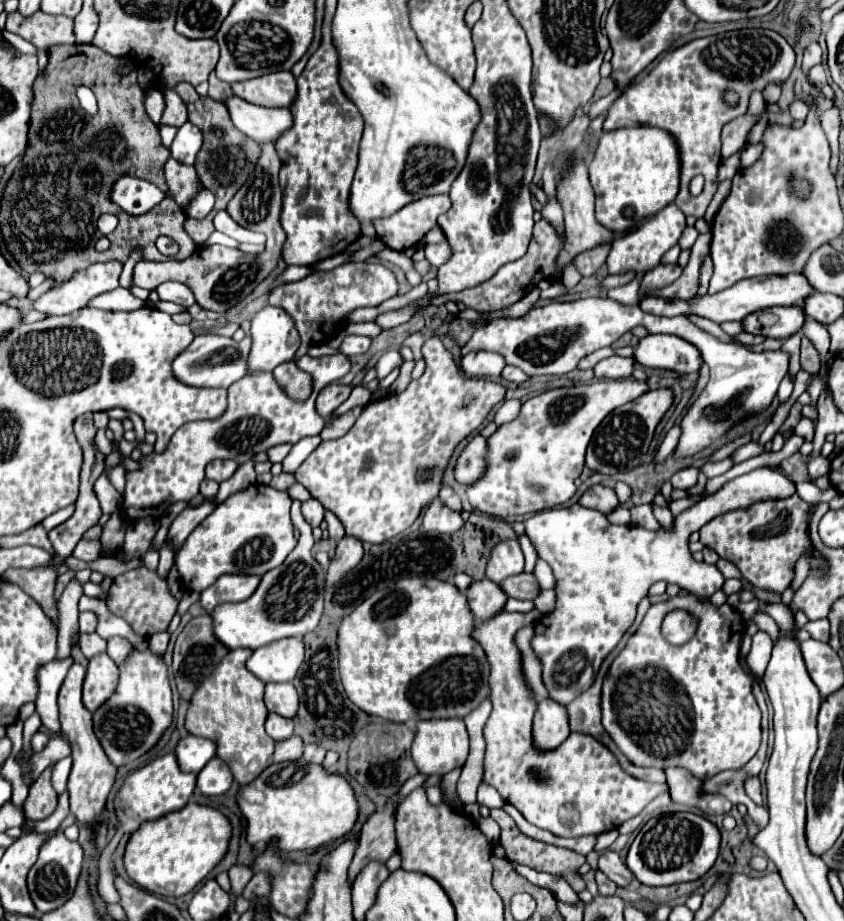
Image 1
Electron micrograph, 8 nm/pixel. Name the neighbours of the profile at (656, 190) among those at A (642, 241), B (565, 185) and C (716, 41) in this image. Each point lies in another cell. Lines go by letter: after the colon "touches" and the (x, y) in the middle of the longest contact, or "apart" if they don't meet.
A: touches (646, 218)
B: touches (594, 202)
C: touches (671, 138)

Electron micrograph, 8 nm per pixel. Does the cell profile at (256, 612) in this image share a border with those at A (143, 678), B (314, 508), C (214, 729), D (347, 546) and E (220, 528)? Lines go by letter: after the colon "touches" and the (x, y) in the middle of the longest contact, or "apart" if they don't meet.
A: apart
B: touches (304, 516)
C: touches (242, 647)
D: touches (325, 578)
E: touches (283, 561)

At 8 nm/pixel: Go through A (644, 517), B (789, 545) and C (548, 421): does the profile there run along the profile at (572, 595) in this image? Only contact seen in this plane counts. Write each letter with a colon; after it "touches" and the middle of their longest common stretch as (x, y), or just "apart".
A: touches (644, 527)
B: touches (744, 508)
C: touches (545, 509)

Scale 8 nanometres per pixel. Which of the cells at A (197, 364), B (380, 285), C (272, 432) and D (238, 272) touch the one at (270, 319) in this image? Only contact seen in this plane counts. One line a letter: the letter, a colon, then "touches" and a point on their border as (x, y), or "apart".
A: touches (249, 353)
B: touches (295, 325)
C: touches (260, 370)
D: apart

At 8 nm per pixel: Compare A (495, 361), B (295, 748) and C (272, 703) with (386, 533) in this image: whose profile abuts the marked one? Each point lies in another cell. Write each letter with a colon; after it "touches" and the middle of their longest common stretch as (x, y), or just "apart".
A: touches (472, 376)
B: apart
C: apart

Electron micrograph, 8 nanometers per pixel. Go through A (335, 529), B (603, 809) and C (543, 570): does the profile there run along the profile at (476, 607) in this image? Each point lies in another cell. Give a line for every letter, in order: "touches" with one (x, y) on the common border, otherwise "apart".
A: apart
B: touches (490, 616)
C: apart

